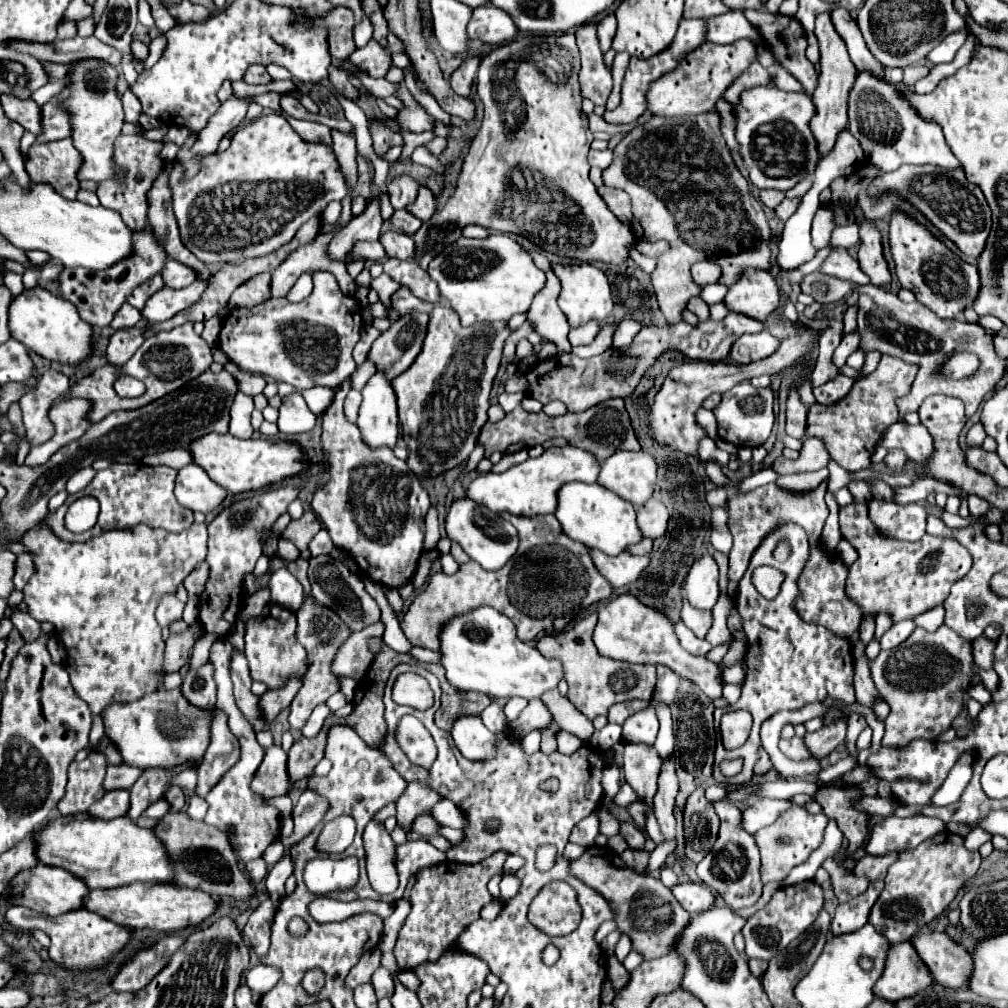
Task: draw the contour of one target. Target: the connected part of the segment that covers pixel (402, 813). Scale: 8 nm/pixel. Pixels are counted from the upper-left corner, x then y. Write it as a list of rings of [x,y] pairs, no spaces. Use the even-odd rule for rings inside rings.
[[[410,783],[402,797],[396,801],[396,820],[406,832],[410,832],[413,821],[420,815],[426,813],[440,795],[436,795],[432,789],[426,789],[420,783]]]

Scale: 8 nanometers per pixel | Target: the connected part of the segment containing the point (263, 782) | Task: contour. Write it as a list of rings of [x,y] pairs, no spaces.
[[[272,745],[266,751],[266,757],[256,771],[256,777],[252,781],[252,791],[264,797],[280,797],[288,795],[292,789],[292,781],[286,775],[286,751],[278,745]]]

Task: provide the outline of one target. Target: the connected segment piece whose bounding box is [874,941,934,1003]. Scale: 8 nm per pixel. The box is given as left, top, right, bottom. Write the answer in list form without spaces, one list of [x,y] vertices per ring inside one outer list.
[[[910,941],[892,945],[888,959],[886,959],[886,969],[884,975],[878,979],[874,991],[878,997],[888,999],[892,1003],[916,995],[918,991],[924,991],[934,983],[926,963],[916,953],[914,961],[914,945]]]

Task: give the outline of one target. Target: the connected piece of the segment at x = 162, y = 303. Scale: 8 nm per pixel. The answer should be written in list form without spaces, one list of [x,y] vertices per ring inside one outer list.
[[[194,281],[184,289],[162,287],[146,301],[146,307],[142,309],[142,319],[146,319],[148,323],[162,323],[174,317],[178,311],[196,303],[204,293],[204,289],[206,281]]]

